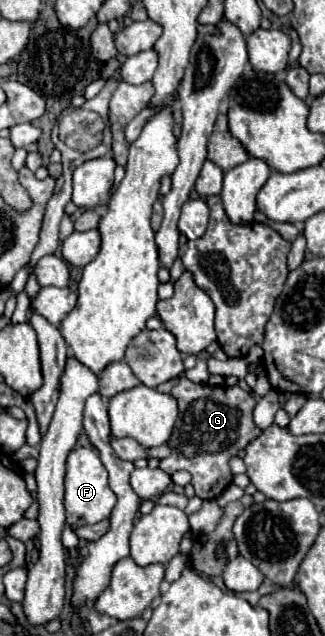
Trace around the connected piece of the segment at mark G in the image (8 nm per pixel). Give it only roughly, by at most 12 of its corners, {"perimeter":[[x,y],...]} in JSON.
{"perimeter":[[180,378],[166,474],[190,472],[202,500],[262,430],[240,386]]}

